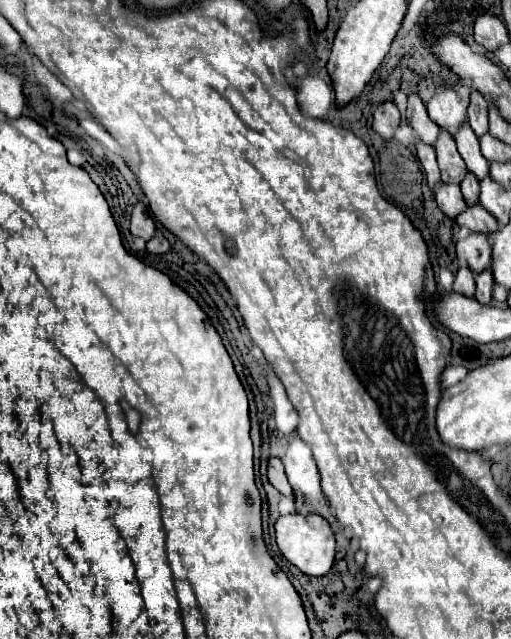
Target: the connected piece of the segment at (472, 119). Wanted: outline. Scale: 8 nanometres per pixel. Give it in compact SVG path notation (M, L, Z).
M473 91L467 119L469 119L469 125L473 127L473 131L477 135L487 131L487 107L489 107L489 103L485 101L485 97L479 91Z

